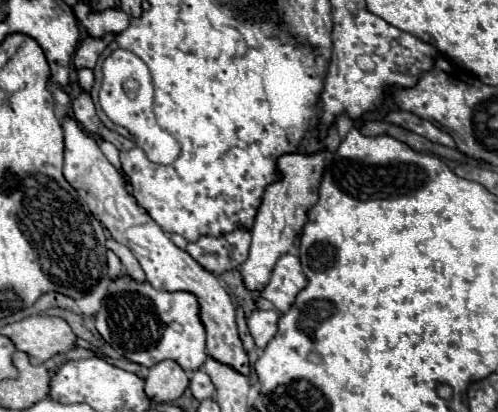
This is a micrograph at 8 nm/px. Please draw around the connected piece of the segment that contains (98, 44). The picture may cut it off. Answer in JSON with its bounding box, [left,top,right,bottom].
[73,34,115,70]

